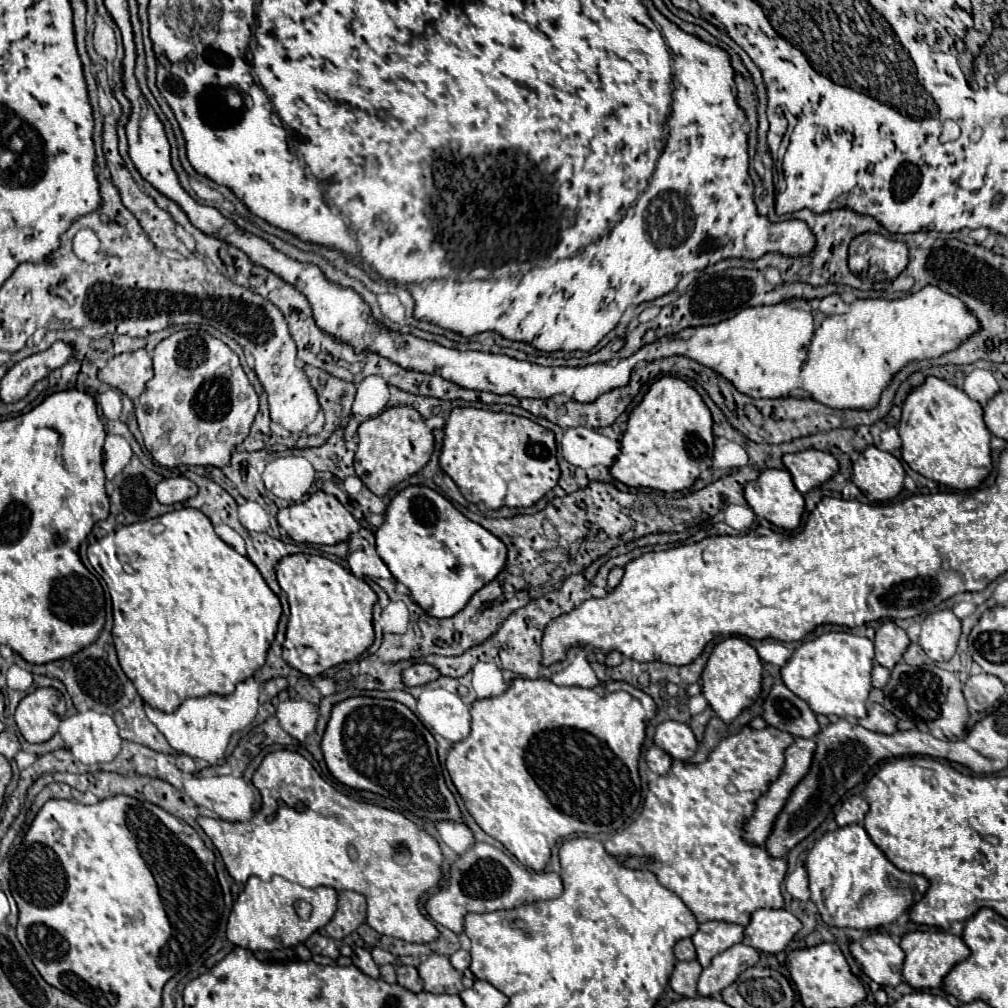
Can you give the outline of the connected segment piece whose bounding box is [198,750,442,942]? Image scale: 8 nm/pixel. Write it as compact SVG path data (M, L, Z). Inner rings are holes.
M290 750L270 752L252 778L254 786L262 794L262 810L248 822L226 822L206 816L198 816L198 824L218 848L230 876L236 882L246 882L250 876L270 880L270 876L282 876L290 882L298 882L306 888L328 886L334 890L354 890L366 898L368 924L386 936L394 936L406 942L432 942L438 938L436 926L424 918L418 910L418 898L438 884L442 878L442 852L438 842L420 830L400 812L378 808L366 802L356 802L330 784L326 784L312 764ZM304 802L306 810L298 812L296 804Z

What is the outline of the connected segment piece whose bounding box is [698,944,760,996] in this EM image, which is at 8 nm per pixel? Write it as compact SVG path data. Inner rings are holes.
M734 944L726 952L718 954L708 968L702 970L698 980L698 994L700 996L714 996L730 986L738 974L760 960L760 952L746 946Z

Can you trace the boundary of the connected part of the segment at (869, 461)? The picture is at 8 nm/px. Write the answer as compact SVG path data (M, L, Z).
M868 446L854 462L852 482L864 492L870 502L894 498L904 488L902 462L876 446Z

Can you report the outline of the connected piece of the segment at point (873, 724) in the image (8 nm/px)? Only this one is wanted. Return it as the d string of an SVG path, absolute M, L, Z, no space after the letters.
M870 704L868 716L864 720L860 720L860 726L868 728L872 732L880 732L880 734L894 734L896 722L898 722L898 718L892 712L888 712L882 704Z

